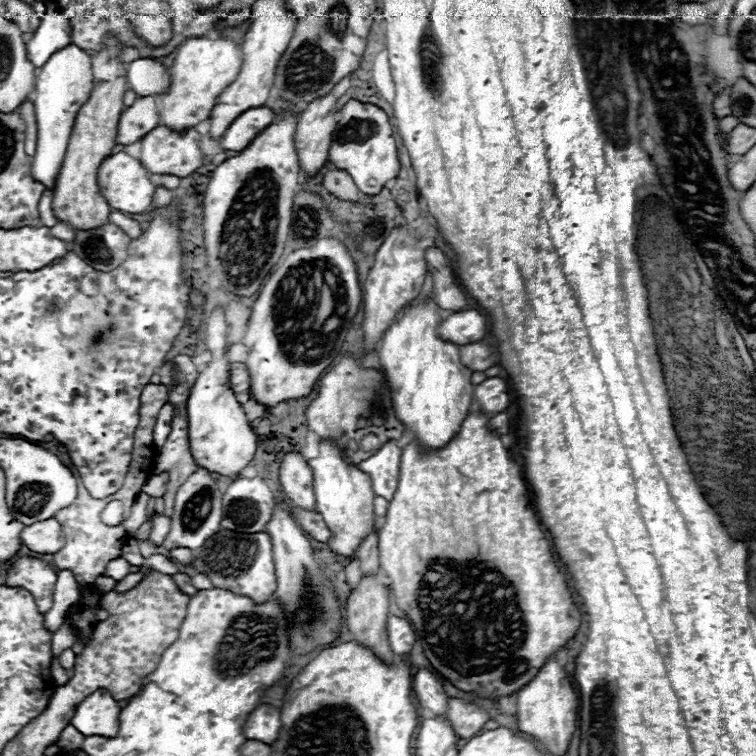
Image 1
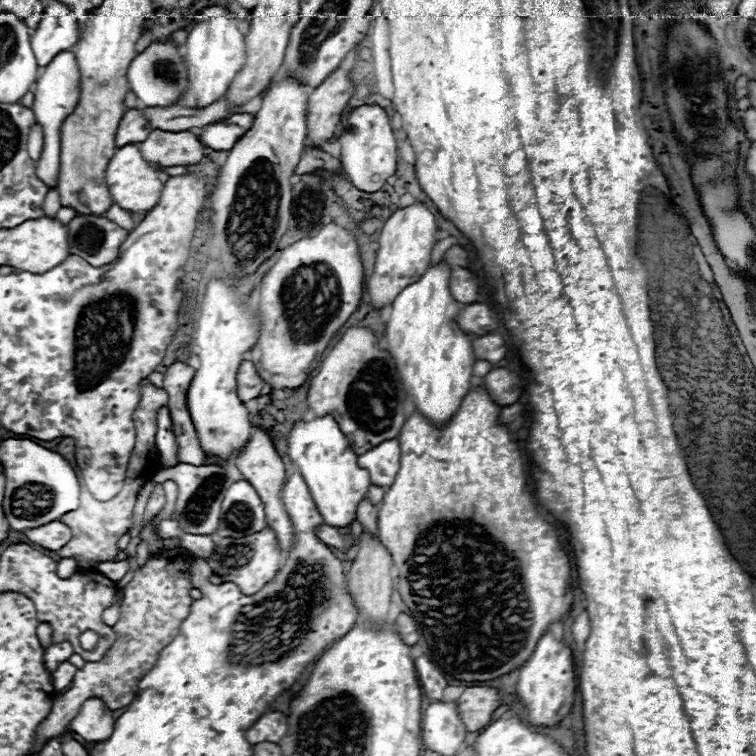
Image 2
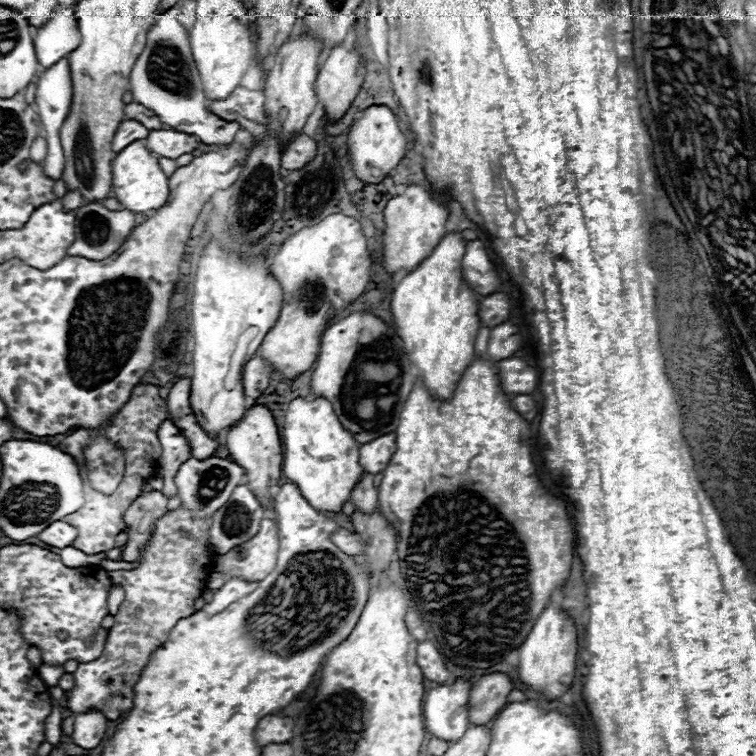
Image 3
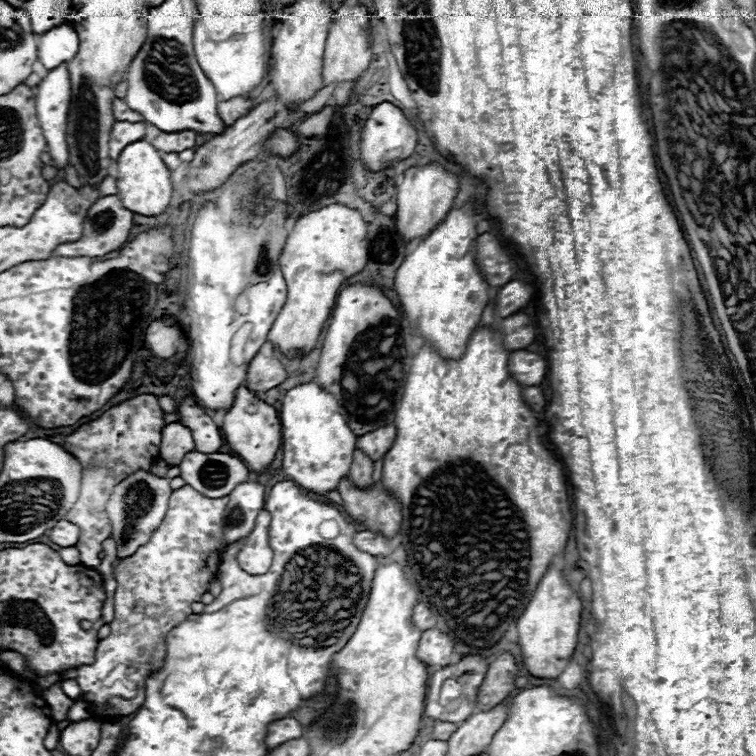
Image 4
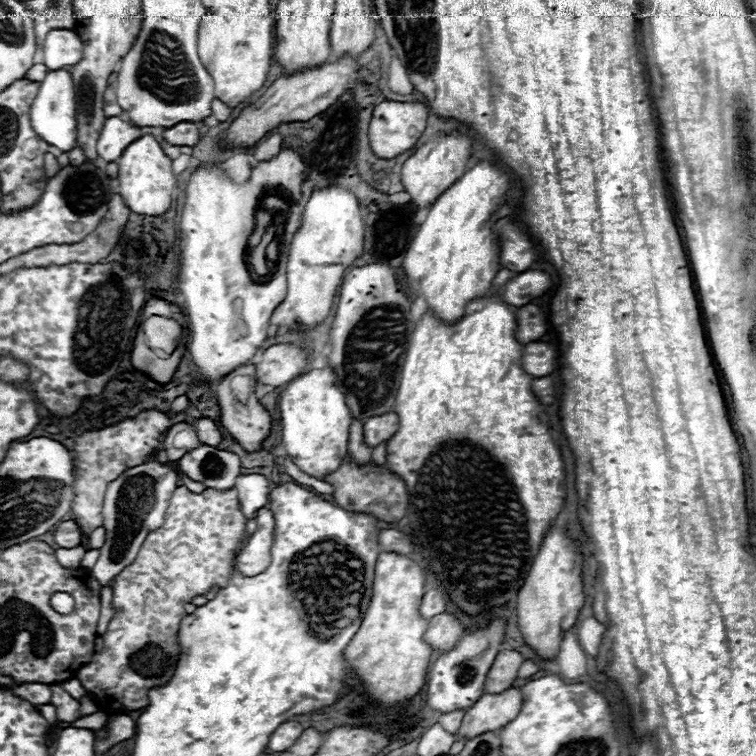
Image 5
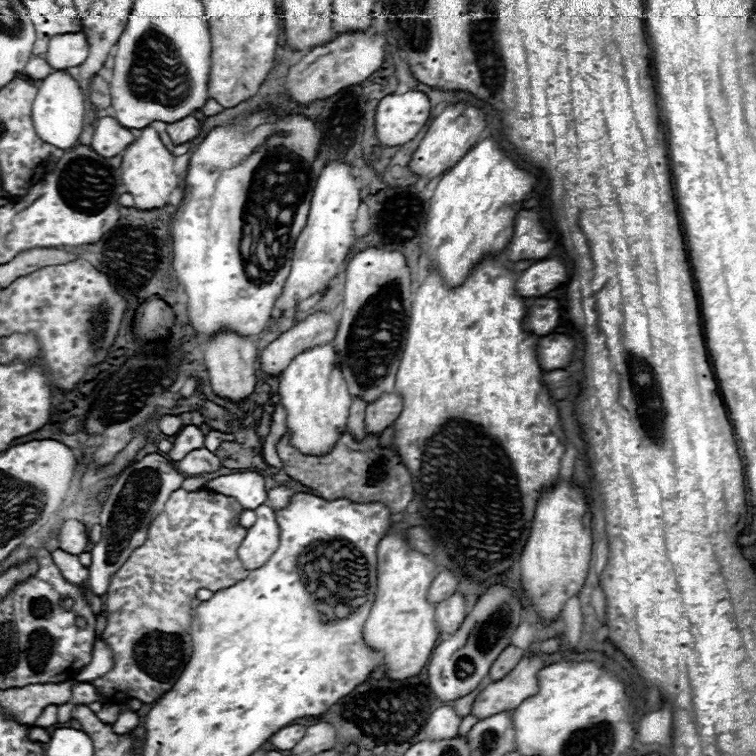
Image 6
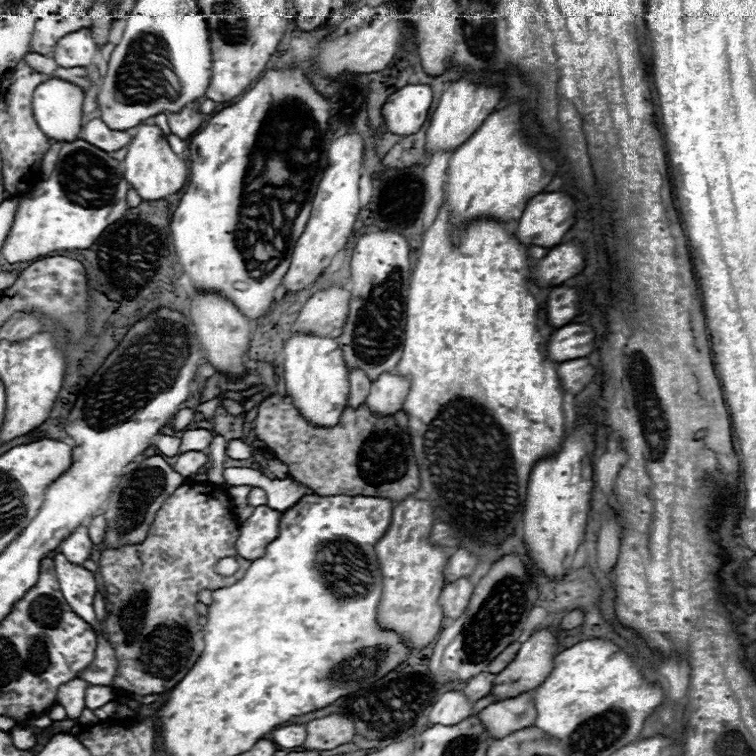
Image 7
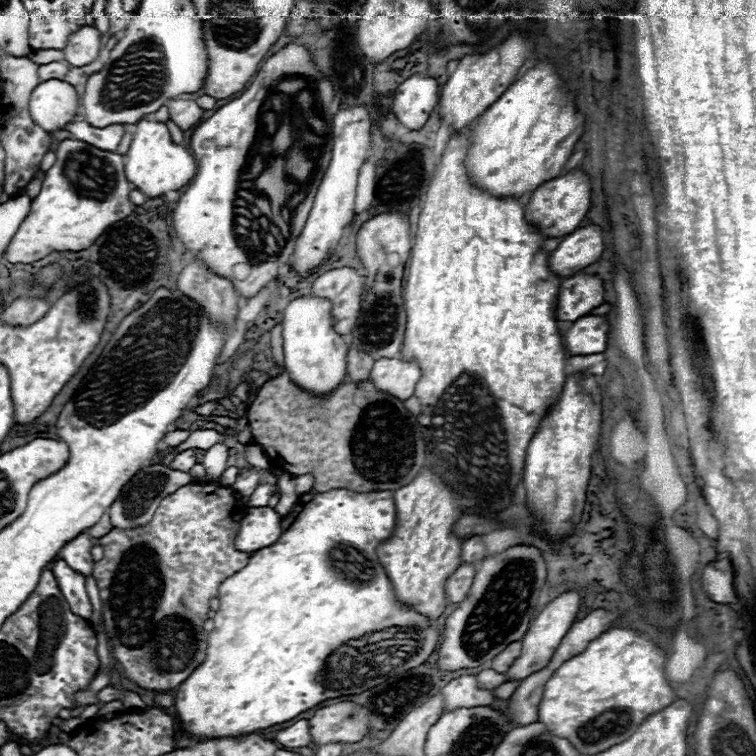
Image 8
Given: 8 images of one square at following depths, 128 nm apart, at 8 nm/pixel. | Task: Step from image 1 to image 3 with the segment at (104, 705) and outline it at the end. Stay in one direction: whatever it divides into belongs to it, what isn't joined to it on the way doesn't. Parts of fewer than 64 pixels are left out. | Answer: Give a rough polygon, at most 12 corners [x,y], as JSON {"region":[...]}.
{"region":[[100,710],[74,716],[72,742],[96,748],[108,718]]}

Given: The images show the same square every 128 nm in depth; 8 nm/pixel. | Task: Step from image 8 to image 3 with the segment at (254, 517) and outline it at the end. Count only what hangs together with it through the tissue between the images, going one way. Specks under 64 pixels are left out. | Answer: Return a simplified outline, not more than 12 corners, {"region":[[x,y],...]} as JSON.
{"region":[[278,526],[214,556],[214,572],[246,582],[266,578],[278,558]]}

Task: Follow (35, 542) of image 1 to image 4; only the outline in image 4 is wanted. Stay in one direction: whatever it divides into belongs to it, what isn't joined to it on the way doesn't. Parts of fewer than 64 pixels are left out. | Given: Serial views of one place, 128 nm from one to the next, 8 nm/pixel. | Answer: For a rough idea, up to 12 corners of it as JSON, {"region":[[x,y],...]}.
{"region":[[60,520],[46,532],[54,544],[66,548],[78,542],[80,528]]}

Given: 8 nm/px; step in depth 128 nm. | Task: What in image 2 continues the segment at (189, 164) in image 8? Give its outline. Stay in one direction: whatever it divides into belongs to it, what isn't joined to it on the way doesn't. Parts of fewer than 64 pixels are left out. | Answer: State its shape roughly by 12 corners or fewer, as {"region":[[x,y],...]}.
{"region":[[136,144],[108,162],[110,198],[130,212],[158,204],[162,182]]}

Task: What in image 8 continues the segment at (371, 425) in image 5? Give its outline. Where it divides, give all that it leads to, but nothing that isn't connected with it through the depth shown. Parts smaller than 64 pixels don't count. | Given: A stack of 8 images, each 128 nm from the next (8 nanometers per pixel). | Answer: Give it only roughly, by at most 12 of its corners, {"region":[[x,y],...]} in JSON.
{"region":[[400,358],[374,362],[376,390],[408,400],[420,380],[416,362]]}

